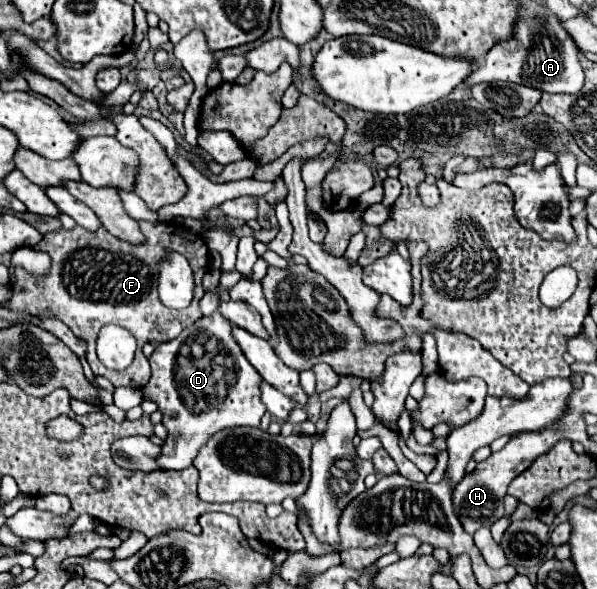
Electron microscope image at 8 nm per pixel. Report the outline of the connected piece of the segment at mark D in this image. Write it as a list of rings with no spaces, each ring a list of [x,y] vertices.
[[[217,311],[209,317],[201,317],[195,321],[181,337],[173,341],[161,343],[153,355],[149,357],[151,363],[151,379],[141,387],[143,399],[153,401],[159,405],[163,413],[163,425],[167,429],[167,439],[161,445],[161,455],[155,459],[161,469],[185,469],[193,463],[197,451],[209,437],[217,431],[229,427],[259,427],[261,417],[265,415],[265,405],[259,399],[259,383],[261,375],[253,369],[253,365],[245,359],[239,345],[235,345],[231,337],[231,323],[225,321]]]

